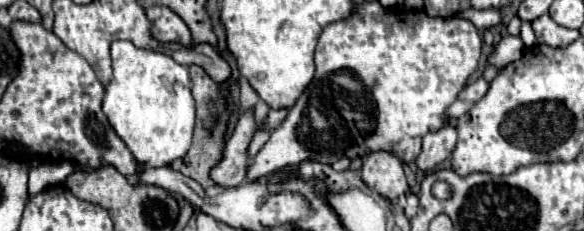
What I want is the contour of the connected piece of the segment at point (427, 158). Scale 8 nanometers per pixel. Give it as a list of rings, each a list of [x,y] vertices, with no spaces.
[[[445,122],[441,130],[429,132],[423,136],[423,152],[417,158],[417,166],[421,170],[431,170],[451,156],[457,144],[457,130]]]

